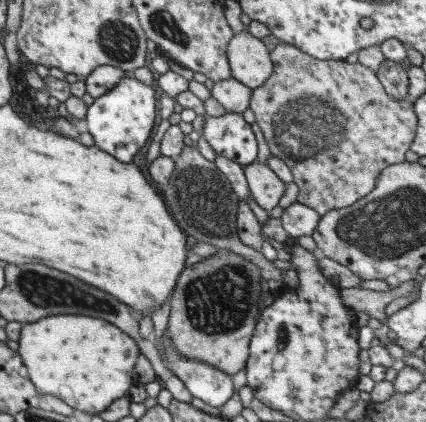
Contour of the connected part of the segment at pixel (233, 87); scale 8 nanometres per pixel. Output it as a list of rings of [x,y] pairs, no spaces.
[[[231,77],[215,82],[211,87],[210,94],[217,103],[220,103],[226,113],[242,114],[248,109],[250,90],[240,81]]]

